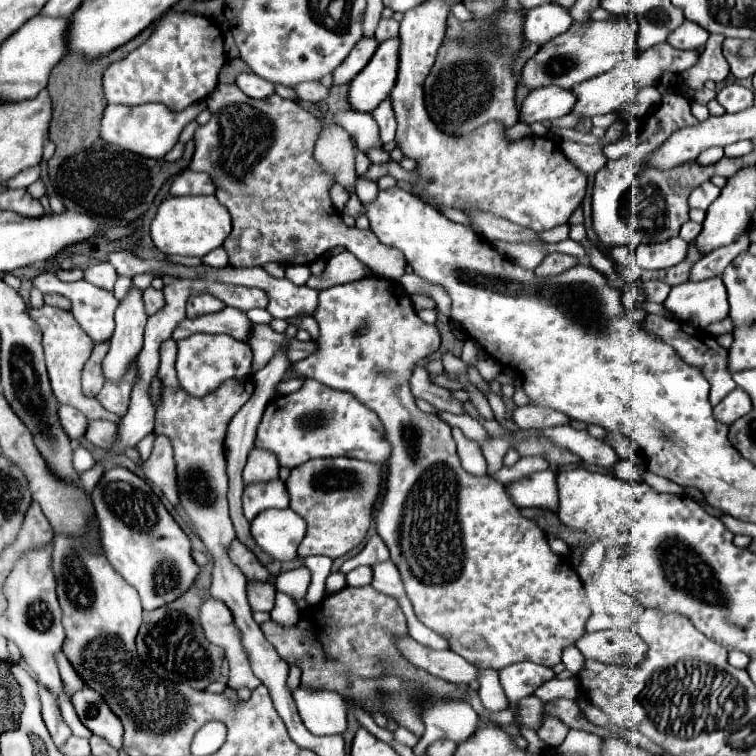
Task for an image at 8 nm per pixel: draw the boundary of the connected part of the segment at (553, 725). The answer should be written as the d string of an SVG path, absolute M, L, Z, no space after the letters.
M544 715L544 725L542 725L542 729L538 731L538 737L540 737L546 745L550 745L550 747L558 747L558 745L562 745L562 741L566 739L568 731L570 731L570 729L566 729L566 725L562 725L560 721L556 721L554 717Z

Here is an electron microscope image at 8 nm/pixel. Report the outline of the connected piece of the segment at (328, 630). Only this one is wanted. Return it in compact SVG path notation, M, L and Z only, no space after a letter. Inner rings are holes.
M370 585L344 587L342 591L328 595L316 607L306 609L302 619L290 629L280 627L274 621L266 621L262 631L282 659L296 663L302 669L302 685L310 685L312 689L330 689L344 697L352 697L368 711L380 711L396 725L412 731L416 737L424 735L418 705L428 697L428 691L434 697L464 699L462 691L454 683L438 681L438 677L426 677L426 673L418 673L418 669L406 665L404 657L398 657L398 649L390 645L388 633L408 633L404 613L398 609L394 599L374 591ZM384 661L390 663L388 669L382 665ZM408 681L420 683L422 691L412 691Z

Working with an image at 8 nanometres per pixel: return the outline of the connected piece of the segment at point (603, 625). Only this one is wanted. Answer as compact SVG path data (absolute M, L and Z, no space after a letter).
M590 605L591 615L590 619L588 619L588 623L586 623L586 631L588 633L594 633L594 631L604 631L604 629L612 629L614 627L614 621L612 621L612 617L605 613L606 615L600 615L600 613L595 613L594 609L592 609L592 605Z

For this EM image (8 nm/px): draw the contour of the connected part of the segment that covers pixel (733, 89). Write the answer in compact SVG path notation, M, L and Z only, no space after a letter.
M730 83L716 95L716 101L726 109L726 113L738 113L752 107L754 93L738 83Z

